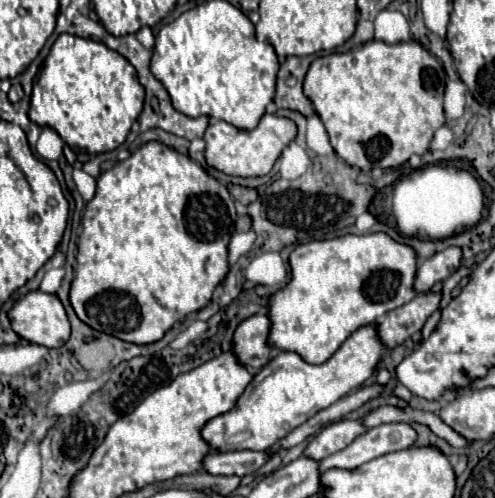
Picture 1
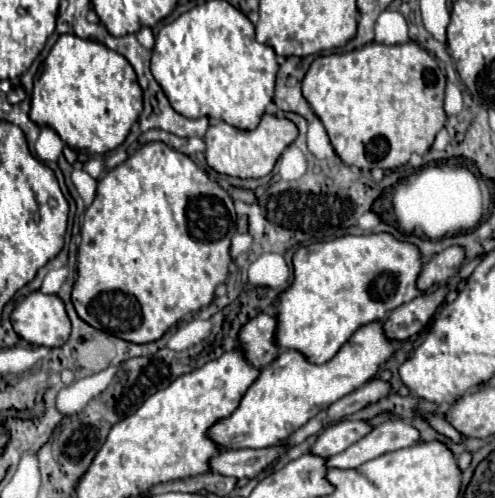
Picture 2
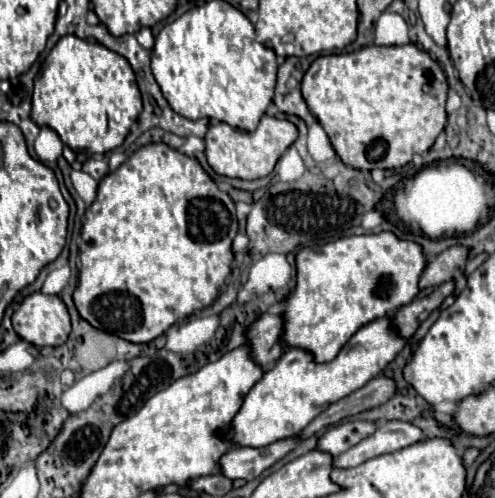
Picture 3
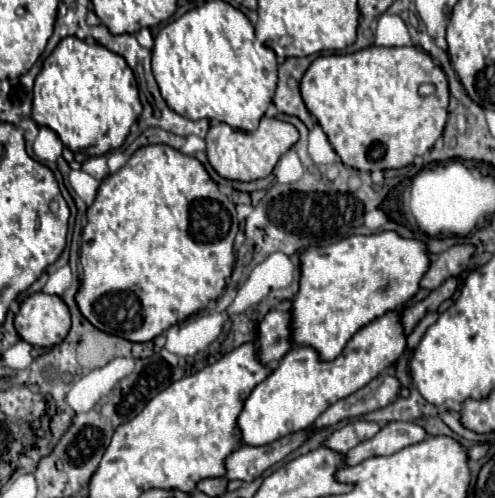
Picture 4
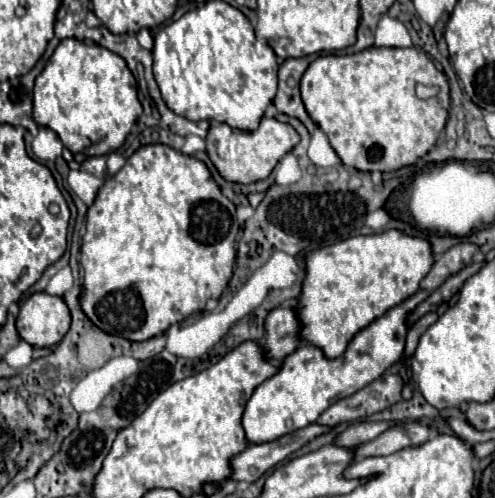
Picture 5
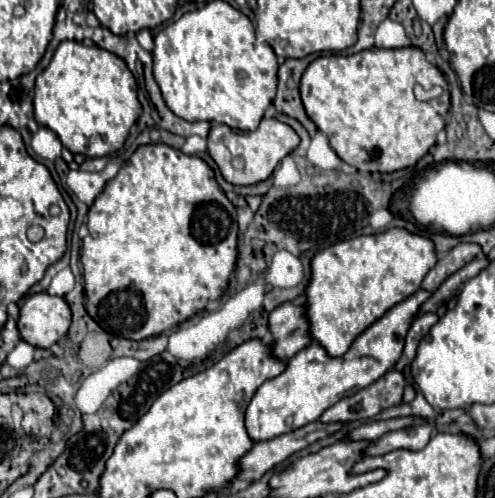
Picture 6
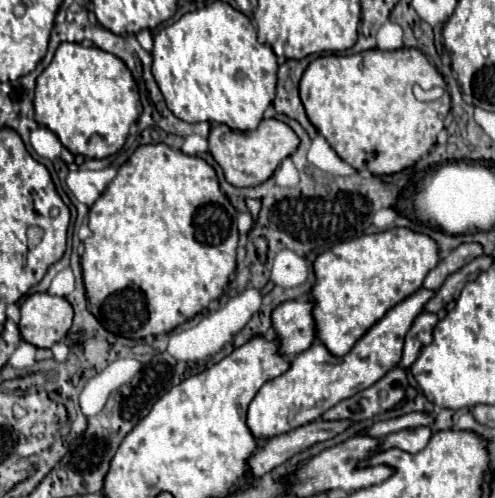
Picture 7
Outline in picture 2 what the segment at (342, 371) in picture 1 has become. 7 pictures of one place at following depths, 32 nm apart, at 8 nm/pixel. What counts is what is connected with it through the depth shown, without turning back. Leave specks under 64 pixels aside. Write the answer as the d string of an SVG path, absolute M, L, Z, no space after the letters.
M372 322L358 328L326 364L308 364L300 352L280 350L274 362L260 370L258 378L242 396L238 408L230 416L214 422L206 436L222 450L270 448L314 418L320 410L366 384L398 348L400 344L388 344L388 340L384 340L380 322Z

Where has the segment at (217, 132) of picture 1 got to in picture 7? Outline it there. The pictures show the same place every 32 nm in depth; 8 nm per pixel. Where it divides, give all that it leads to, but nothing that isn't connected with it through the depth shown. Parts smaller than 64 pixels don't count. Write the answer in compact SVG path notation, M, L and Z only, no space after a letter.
M262 120L260 126L252 132L236 132L230 130L226 124L214 124L208 136L208 150L212 154L212 158L220 164L220 168L224 170L224 178L232 184L232 186L258 186L262 182L266 182L276 166L290 154L294 154L294 150L298 148L300 140L294 134L294 130L280 122L280 120Z

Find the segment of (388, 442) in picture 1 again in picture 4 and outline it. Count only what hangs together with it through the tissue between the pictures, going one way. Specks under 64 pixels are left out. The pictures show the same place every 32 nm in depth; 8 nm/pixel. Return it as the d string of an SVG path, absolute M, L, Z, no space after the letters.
M384 422L374 438L360 442L358 446L346 452L344 466L356 466L362 460L368 460L374 456L394 454L406 446L422 442L426 436L428 434L424 432L424 428L420 428L414 422Z

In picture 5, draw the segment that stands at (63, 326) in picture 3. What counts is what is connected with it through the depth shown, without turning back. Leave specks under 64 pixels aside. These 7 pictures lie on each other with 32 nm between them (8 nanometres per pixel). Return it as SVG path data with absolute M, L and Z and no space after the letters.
M36 292L24 300L16 318L16 330L22 340L38 348L60 344L70 328L70 310L60 296Z

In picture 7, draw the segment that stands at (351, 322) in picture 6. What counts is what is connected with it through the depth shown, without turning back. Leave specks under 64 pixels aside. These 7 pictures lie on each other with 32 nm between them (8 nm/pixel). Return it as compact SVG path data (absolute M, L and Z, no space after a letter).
M390 228L386 232L360 236L348 242L340 242L314 260L314 274L316 282L310 290L312 296L312 318L316 326L316 338L328 348L332 356L344 356L350 352L354 342L368 330L376 320L380 320L392 306L396 306L400 300L412 296L422 282L424 276L438 264L438 246L436 242L426 236L412 232L408 228Z

